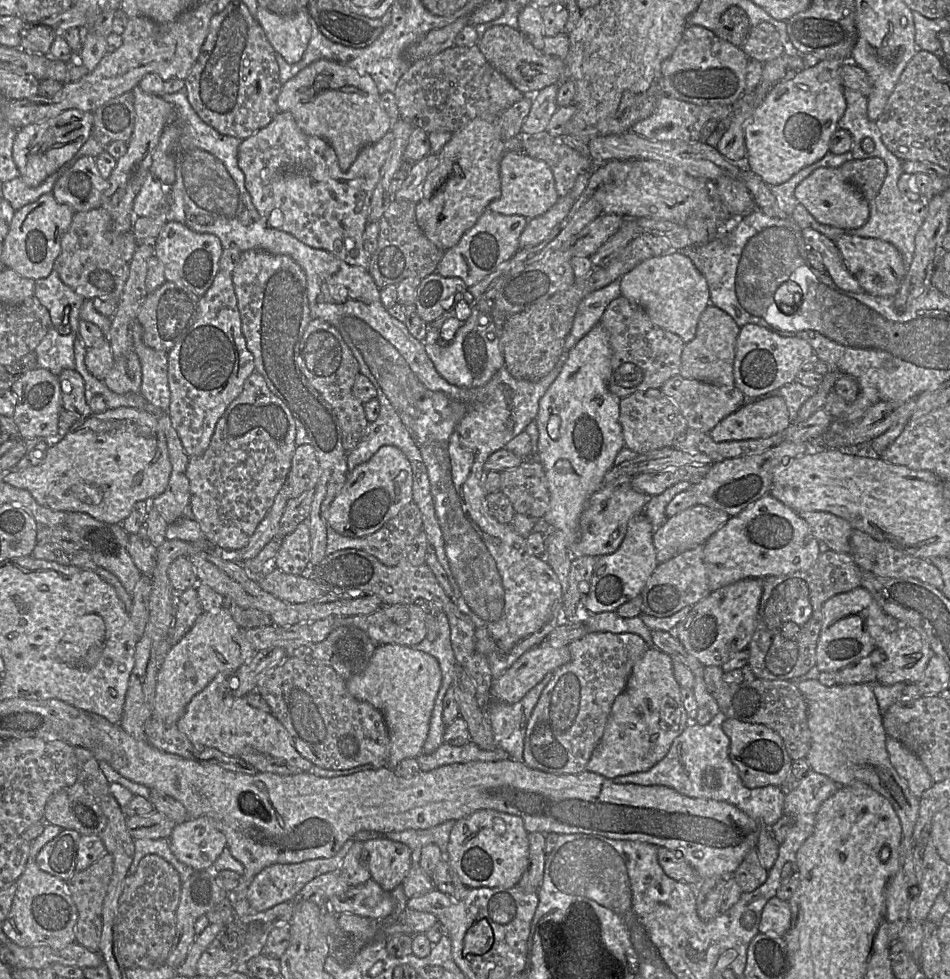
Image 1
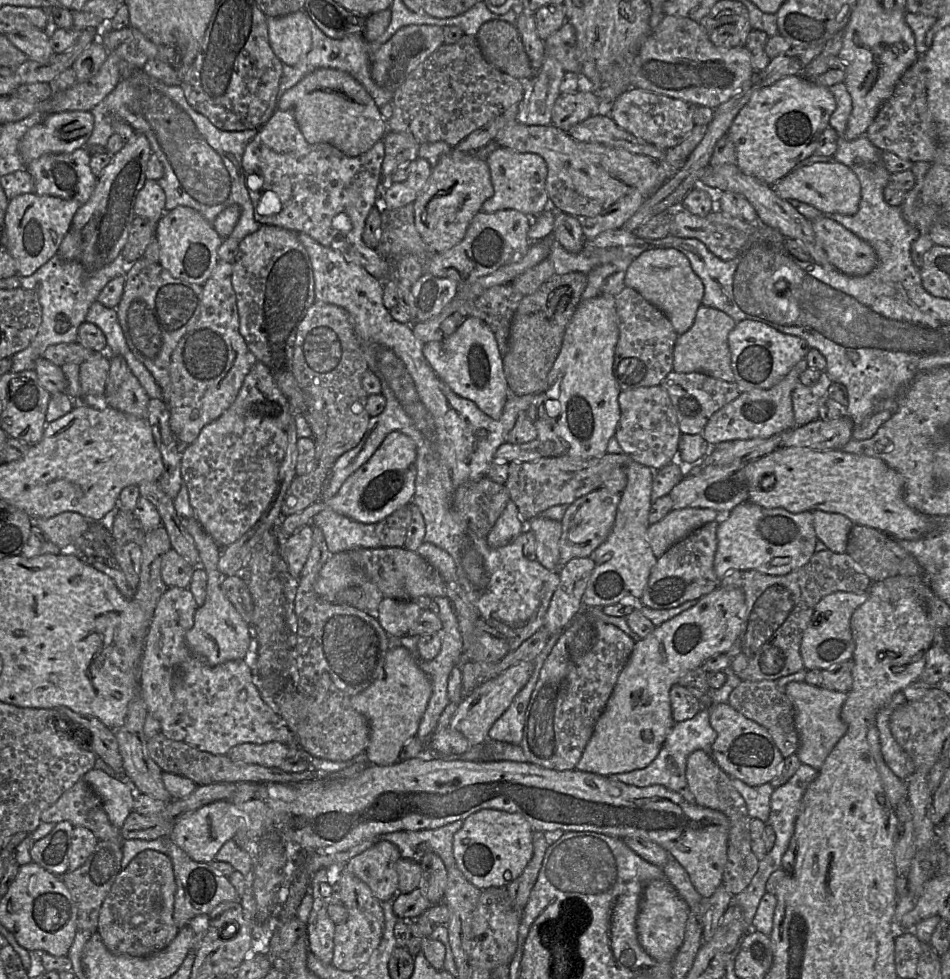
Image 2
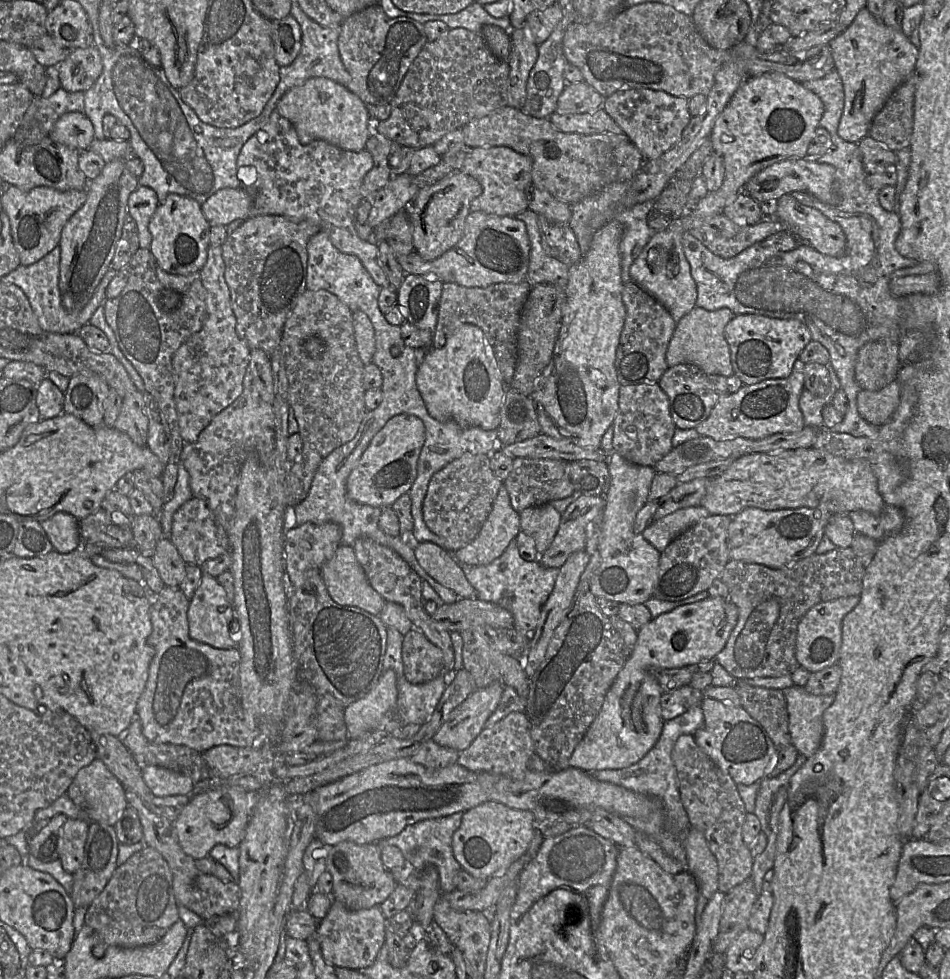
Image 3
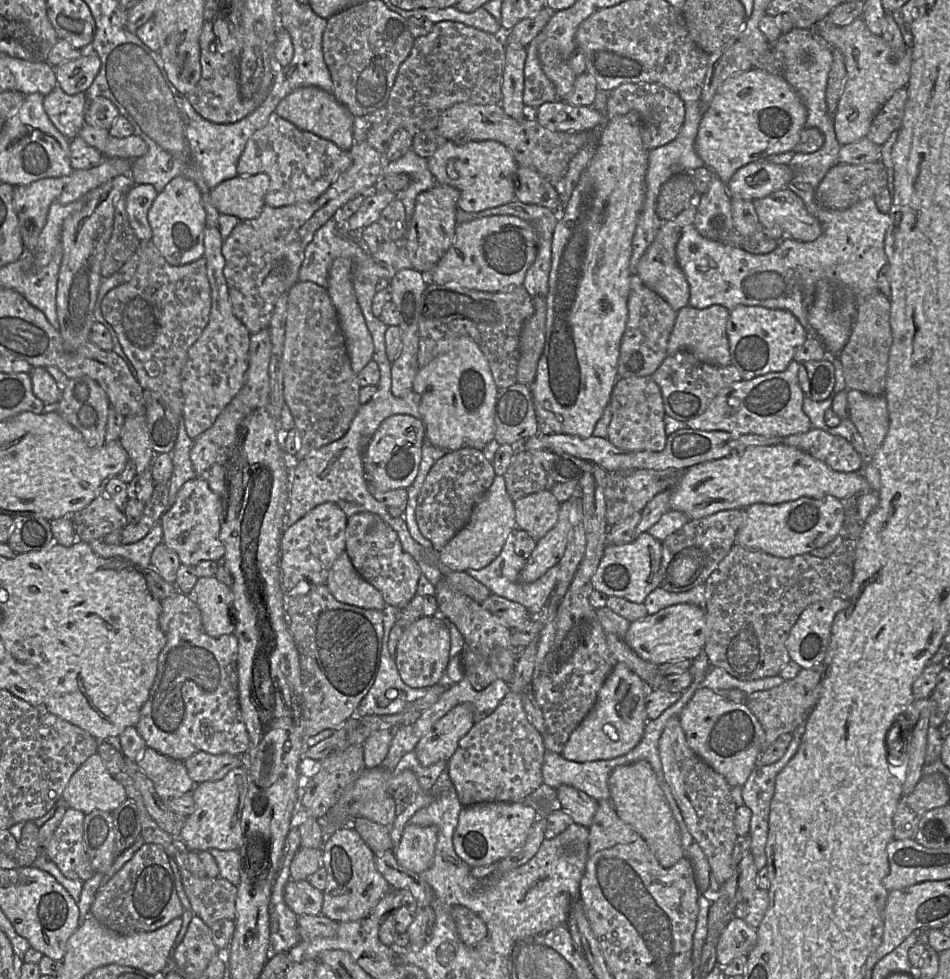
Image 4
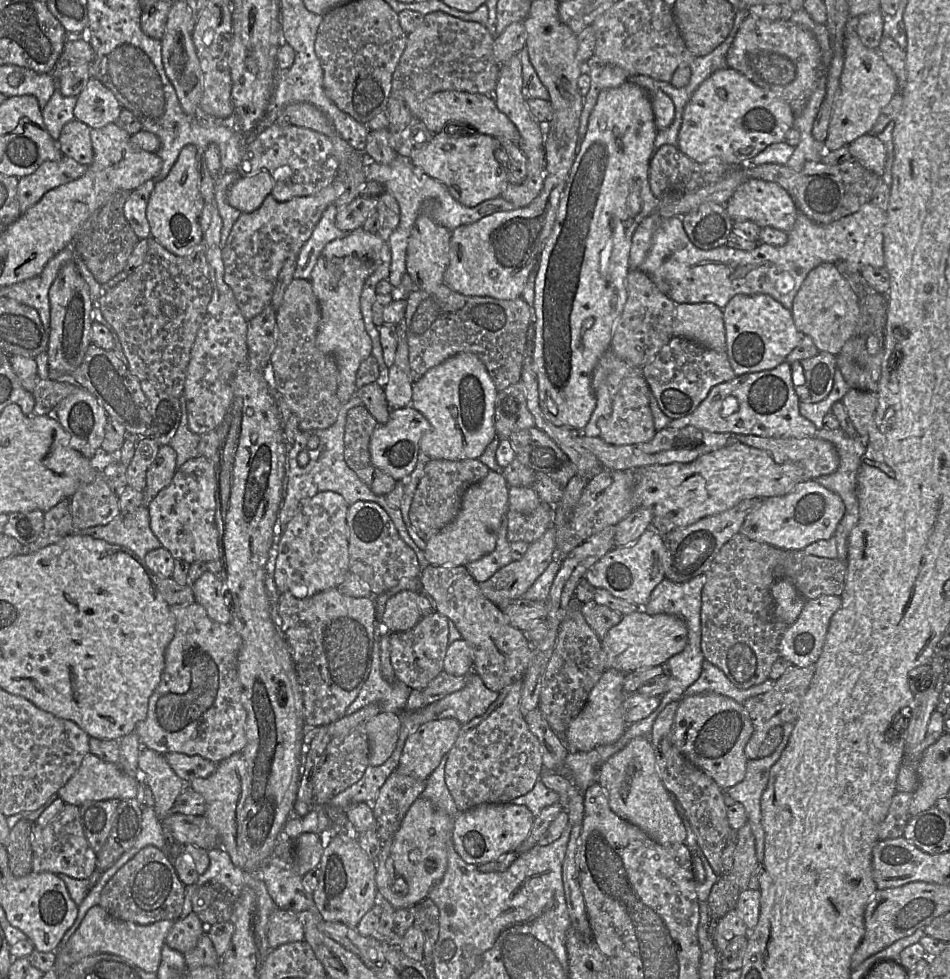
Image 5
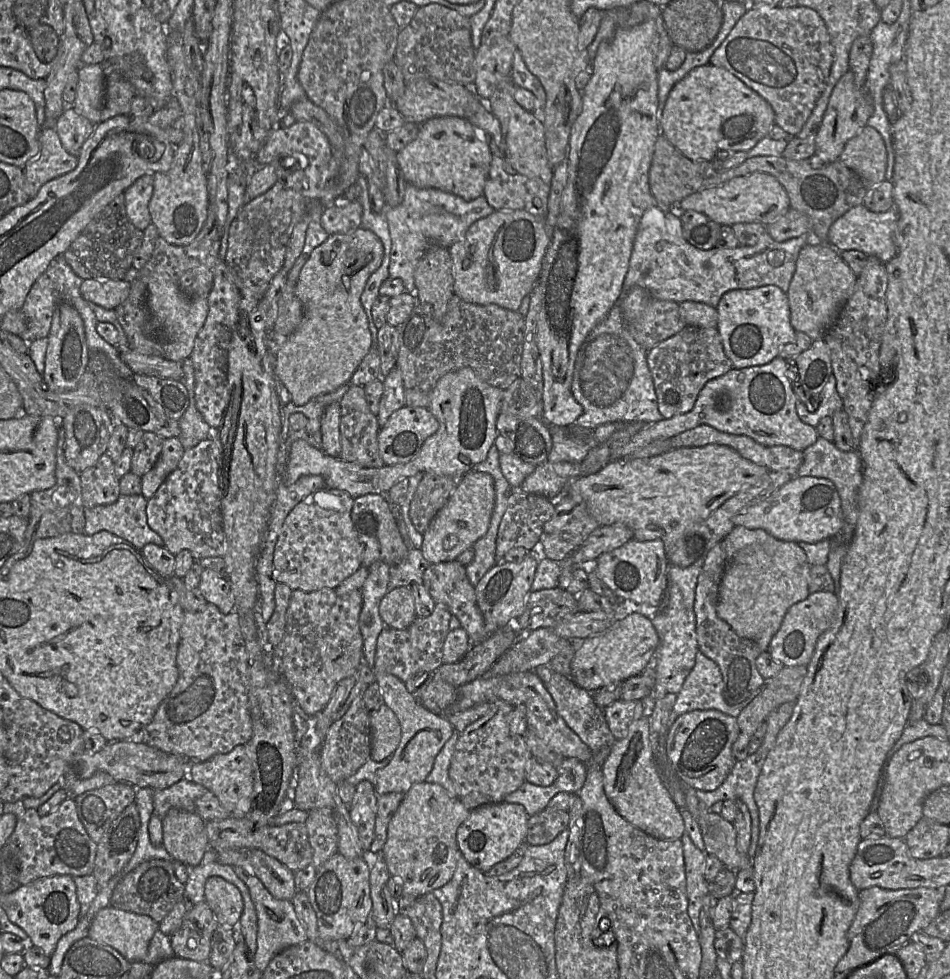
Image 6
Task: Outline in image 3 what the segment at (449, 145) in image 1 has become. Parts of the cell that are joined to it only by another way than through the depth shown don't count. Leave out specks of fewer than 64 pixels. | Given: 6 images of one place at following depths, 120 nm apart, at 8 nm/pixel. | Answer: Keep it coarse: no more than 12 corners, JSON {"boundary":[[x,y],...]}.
{"boundary":[[455,171],[408,206],[413,246],[431,261],[461,239],[482,193]]}

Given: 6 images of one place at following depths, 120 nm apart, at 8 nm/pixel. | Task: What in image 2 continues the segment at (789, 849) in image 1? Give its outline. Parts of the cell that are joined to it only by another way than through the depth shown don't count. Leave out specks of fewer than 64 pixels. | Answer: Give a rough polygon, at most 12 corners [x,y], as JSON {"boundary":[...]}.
{"boundary":[[801,764],[771,795],[766,822],[777,865],[787,850],[803,795],[818,771]]}

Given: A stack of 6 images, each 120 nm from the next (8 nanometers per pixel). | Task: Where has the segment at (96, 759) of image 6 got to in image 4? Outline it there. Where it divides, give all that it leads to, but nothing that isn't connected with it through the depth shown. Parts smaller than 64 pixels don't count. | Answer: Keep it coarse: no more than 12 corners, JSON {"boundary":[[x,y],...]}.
{"boundary":[[198,752],[183,761],[195,784],[217,781],[244,756]]}

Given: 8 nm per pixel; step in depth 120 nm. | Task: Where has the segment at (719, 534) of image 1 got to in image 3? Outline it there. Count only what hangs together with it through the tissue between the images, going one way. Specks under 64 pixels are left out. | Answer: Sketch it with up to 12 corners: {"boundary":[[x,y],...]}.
{"boundary":[[817,507],[732,516],[729,558],[782,568],[816,552],[833,513]]}

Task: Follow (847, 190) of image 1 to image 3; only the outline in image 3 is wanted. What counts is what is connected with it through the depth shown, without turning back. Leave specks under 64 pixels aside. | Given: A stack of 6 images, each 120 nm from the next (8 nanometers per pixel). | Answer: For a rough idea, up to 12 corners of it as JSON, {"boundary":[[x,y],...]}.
{"boundary":[[810,158],[774,163],[743,192],[760,205],[804,191],[839,203],[835,168]]}

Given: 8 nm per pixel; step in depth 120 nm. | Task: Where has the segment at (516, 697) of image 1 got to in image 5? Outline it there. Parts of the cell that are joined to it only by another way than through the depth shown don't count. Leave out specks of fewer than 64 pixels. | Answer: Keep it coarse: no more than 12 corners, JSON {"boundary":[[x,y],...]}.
{"boundary":[[429,721],[407,738],[396,770],[426,780],[461,724]]}

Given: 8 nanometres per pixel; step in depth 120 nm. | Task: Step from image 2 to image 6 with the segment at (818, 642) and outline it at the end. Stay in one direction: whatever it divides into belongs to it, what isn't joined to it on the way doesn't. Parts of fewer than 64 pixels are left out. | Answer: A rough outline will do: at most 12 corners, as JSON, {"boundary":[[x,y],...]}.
{"boundary":[[810,593],[789,608],[767,652],[807,666],[831,625],[836,593]]}

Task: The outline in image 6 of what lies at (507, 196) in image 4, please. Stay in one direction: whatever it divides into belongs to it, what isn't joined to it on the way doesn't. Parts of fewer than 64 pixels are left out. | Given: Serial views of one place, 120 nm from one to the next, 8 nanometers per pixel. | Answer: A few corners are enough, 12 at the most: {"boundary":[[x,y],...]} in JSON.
{"boundary":[[469,120],[421,124],[396,156],[407,183],[471,201],[492,152]]}

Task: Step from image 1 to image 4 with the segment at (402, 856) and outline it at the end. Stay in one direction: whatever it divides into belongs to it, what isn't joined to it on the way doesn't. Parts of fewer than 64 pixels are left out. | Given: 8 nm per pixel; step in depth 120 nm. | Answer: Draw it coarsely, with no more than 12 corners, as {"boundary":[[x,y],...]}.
{"boundary":[[351,826],[322,846],[321,914],[366,918],[392,888]]}

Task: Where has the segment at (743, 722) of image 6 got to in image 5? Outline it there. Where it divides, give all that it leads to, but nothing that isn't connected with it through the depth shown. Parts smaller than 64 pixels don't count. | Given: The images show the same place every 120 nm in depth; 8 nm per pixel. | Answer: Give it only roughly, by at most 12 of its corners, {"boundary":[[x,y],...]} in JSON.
{"boundary":[[815,664],[790,666],[772,689],[743,704],[754,732],[744,753],[758,758],[768,732],[794,723]]}

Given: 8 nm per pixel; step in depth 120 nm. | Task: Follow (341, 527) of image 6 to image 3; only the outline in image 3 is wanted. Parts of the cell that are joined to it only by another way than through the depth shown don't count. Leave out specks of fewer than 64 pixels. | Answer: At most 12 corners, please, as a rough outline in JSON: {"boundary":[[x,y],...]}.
{"boundary":[[334,522],[288,529],[287,577],[300,587],[342,544]]}

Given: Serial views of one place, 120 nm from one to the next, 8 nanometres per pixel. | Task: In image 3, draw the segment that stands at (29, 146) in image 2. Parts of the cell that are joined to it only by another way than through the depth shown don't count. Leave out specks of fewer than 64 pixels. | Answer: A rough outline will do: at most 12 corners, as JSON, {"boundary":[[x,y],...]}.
{"boundary":[[84,112],[60,116],[49,137],[77,150],[95,138]]}

